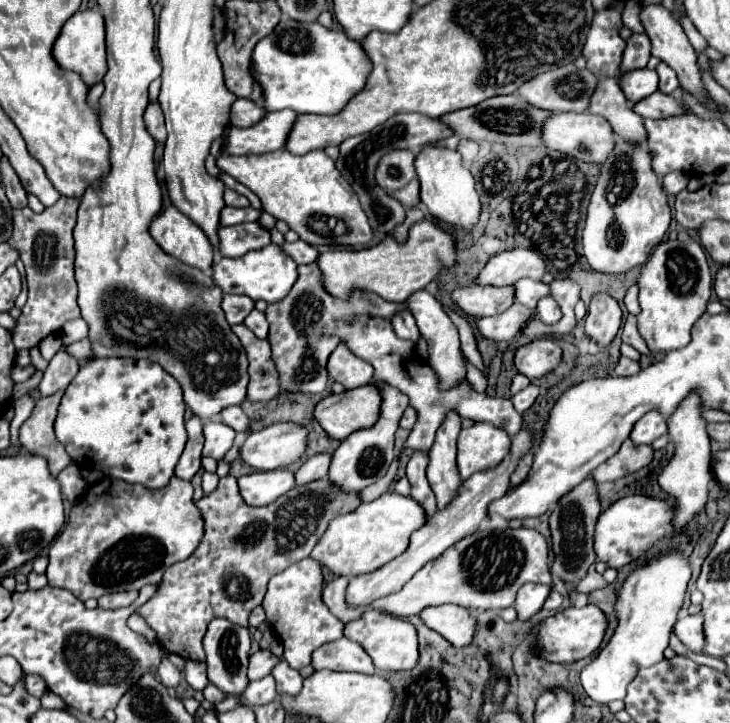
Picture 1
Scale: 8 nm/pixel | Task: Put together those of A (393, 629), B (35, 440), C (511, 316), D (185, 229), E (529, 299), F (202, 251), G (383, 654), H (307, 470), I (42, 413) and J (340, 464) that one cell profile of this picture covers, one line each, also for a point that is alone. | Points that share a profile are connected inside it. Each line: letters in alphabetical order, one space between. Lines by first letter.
A G
B I
C
D F
E
H
J

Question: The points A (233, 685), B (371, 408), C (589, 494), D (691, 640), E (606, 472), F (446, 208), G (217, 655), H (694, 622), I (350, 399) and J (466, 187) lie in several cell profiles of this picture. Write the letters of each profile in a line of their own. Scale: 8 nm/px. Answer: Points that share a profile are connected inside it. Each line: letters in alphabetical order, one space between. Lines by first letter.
A G
B I
C
D H
E
F J

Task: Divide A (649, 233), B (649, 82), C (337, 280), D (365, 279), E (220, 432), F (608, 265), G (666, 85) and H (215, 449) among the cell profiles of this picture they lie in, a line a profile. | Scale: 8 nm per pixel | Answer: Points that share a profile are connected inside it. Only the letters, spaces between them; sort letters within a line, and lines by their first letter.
A F
B
C D
E H
G

